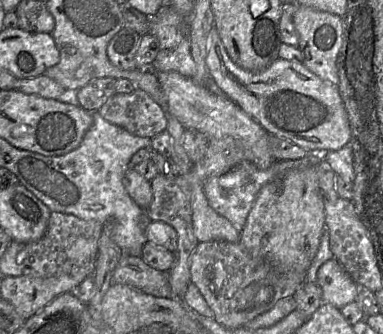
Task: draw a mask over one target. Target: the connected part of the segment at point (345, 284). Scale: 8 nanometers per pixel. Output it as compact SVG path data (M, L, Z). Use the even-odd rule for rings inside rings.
M336 258L320 266L317 283L322 289L323 303L329 303L341 309L356 299L357 284Z

